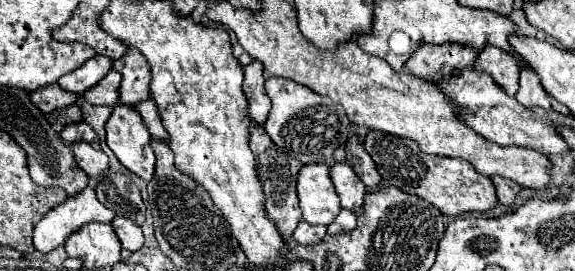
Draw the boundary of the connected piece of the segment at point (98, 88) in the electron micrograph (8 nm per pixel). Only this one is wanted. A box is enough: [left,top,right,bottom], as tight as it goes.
[83,70,119,106]

